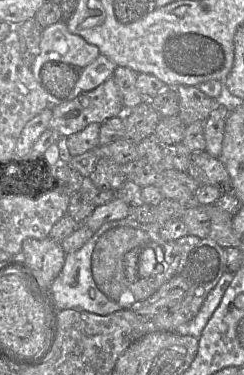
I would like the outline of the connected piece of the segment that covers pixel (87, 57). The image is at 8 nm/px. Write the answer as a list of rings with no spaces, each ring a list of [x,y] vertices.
[[[57,22],[43,29],[40,53],[31,70],[41,84],[41,68],[48,61],[61,61],[84,68],[100,55],[99,48],[89,44],[81,36],[68,31],[66,22]]]

